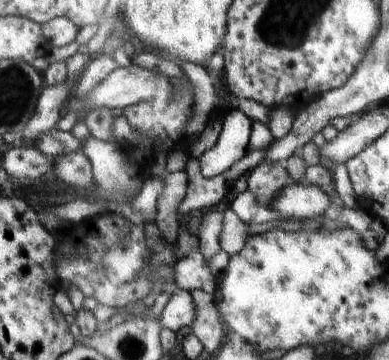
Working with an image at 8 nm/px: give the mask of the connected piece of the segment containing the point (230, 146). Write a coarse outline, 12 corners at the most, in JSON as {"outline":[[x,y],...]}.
{"outline":[[240,109],[225,115],[200,174],[226,173],[250,152],[253,122]]}

